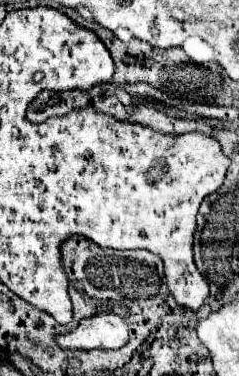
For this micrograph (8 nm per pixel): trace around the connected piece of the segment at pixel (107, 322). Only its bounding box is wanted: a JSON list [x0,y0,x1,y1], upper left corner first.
[55,311,129,351]

